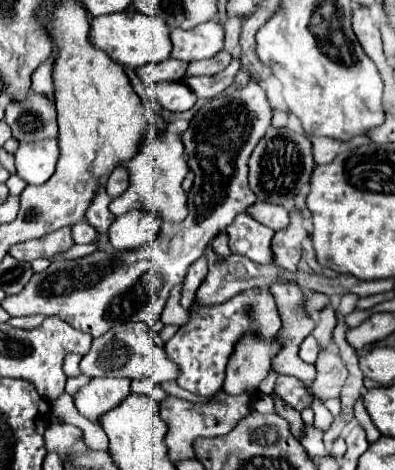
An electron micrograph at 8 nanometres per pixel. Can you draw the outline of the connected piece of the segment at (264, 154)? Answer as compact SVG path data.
M269 128L267 134L259 140L255 146L251 158L249 158L249 186L255 192L257 200L269 202L269 204L281 204L291 206L295 194L303 188L303 184L309 182L311 172L315 168L313 152L311 152L311 140L295 132L291 128Z

